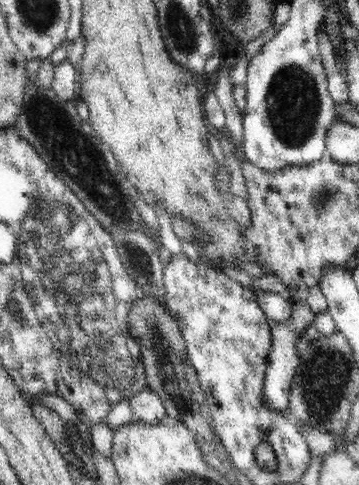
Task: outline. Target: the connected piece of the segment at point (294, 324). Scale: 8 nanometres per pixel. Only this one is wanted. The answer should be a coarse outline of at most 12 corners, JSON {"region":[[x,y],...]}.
{"region":[[306,300],[289,322],[270,321],[267,407],[286,413],[301,364],[296,340],[315,320]]}

